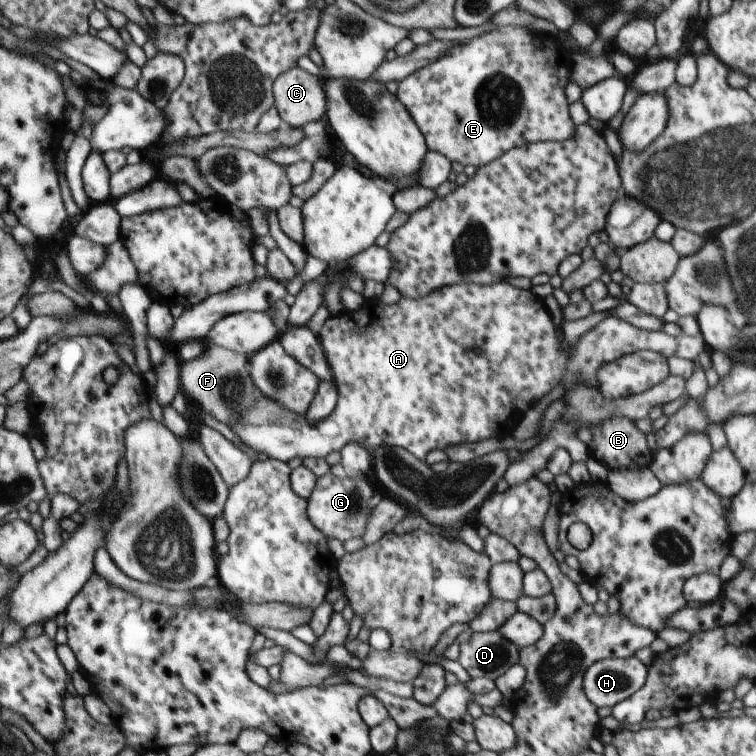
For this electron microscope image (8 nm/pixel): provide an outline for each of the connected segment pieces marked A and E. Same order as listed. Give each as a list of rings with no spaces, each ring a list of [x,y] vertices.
[[[506,280],[498,283],[491,283],[490,285],[481,284],[458,284],[458,286],[445,286],[436,290],[433,290],[428,296],[424,296],[419,299],[409,299],[401,297],[401,299],[393,305],[385,305],[379,298],[377,300],[364,300],[362,308],[357,312],[342,312],[340,315],[330,316],[325,322],[324,326],[318,338],[325,350],[328,364],[331,368],[331,373],[334,376],[334,384],[338,389],[338,402],[334,407],[334,410],[322,420],[317,420],[313,423],[308,423],[305,415],[296,415],[283,407],[277,400],[268,399],[261,394],[259,390],[255,390],[255,405],[250,408],[244,409],[241,412],[241,419],[231,426],[232,432],[236,435],[236,438],[248,446],[250,450],[258,452],[258,454],[266,454],[271,459],[276,459],[282,462],[290,462],[292,458],[325,458],[330,452],[336,452],[336,450],[342,450],[348,443],[360,443],[365,446],[366,449],[372,454],[376,448],[381,444],[386,446],[395,446],[406,449],[411,452],[418,460],[426,461],[426,455],[431,450],[445,450],[447,446],[460,444],[463,442],[475,443],[481,440],[489,438],[503,439],[504,437],[512,436],[518,423],[522,420],[526,411],[545,394],[548,394],[553,386],[557,384],[563,384],[565,392],[571,389],[576,383],[588,383],[589,385],[597,386],[597,370],[606,363],[612,362],[621,356],[635,353],[638,351],[654,351],[663,354],[665,357],[680,357],[691,361],[696,361],[700,353],[707,349],[705,341],[702,335],[691,337],[690,335],[680,335],[678,337],[672,337],[664,331],[645,331],[636,328],[633,324],[630,324],[627,320],[609,316],[602,320],[594,329],[590,330],[585,336],[582,336],[578,342],[576,348],[570,352],[567,342],[560,343],[556,337],[556,328],[552,321],[552,316],[546,307],[544,299],[541,299],[538,295],[535,295],[531,289],[519,289],[516,288]]]
[[[502,25],[498,26],[497,30],[466,40],[464,44],[456,44],[437,61],[403,78],[399,82],[396,96],[407,108],[410,116],[422,131],[430,151],[439,152],[441,155],[449,158],[451,162],[460,162],[463,166],[467,164],[477,167],[486,166],[492,159],[503,156],[511,148],[523,147],[525,144],[538,141],[563,141],[575,135],[576,127],[569,115],[569,104],[564,94],[564,88],[571,80],[571,56],[570,50],[564,48],[558,37],[535,35],[526,28]]]

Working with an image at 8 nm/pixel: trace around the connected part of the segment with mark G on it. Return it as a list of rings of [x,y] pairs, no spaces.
[[[328,472],[328,474],[317,478],[314,490],[307,498],[309,521],[328,539],[335,538],[340,542],[348,539],[361,540],[371,513],[368,500],[374,494],[374,487],[366,478],[339,478]]]

